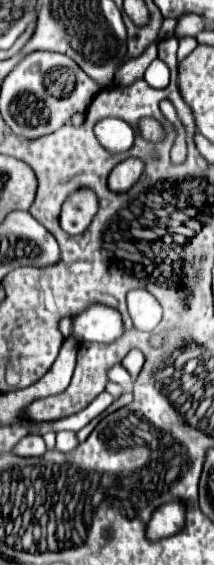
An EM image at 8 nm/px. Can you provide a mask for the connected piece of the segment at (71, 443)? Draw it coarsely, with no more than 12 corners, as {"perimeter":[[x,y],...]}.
{"perimeter":[[71,431],[57,433],[57,451],[69,453],[77,447]]}

